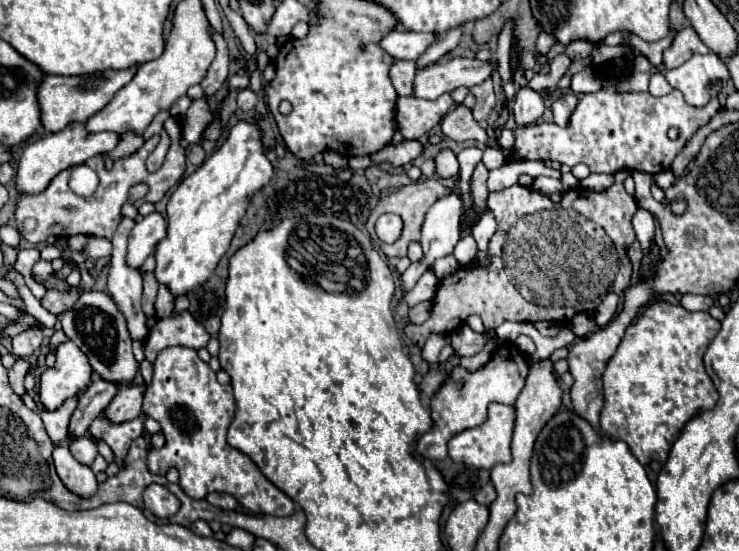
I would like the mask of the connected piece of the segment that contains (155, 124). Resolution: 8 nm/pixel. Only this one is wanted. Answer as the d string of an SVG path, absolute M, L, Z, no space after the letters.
M159 111L159 113L155 115L155 119L151 121L151 125L145 129L143 137L145 137L145 139L149 139L151 135L157 135L157 133L161 133L161 129L163 129L163 121L165 121L167 117L171 117L171 115L169 115L169 111Z

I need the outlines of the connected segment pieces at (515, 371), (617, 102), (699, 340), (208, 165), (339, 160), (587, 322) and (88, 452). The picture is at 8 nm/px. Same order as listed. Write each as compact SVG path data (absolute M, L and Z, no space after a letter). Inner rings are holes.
M501 343L493 357L481 365L477 371L467 371L461 365L455 365L447 371L447 381L439 387L439 391L431 397L431 411L433 411L433 429L425 433L419 443L417 451L425 459L441 461L447 457L447 443L451 437L465 429L473 429L481 425L487 419L487 405L497 401L497 403L507 403L513 405L519 391L523 389L523 377L527 377L527 359L525 355L513 345L513 343Z
M601 89L579 99L565 127L559 127L557 123L531 123L515 127L515 145L511 159L553 161L569 167L585 163L591 173L607 175L621 169L645 171L655 175L669 169L671 161L683 149L687 139L699 127L703 127L719 111L719 107L721 105L717 99L711 99L703 107L693 107L683 101L683 95L677 89L663 97L653 97L651 93L615 93ZM671 127L679 131L677 139L667 137L667 131Z
M665 301L651 303L643 315L627 327L625 337L609 359L603 375L605 407L601 411L599 425L609 439L625 441L641 465L649 465L651 461L665 465L671 445L677 441L683 425L701 409L711 409L719 399L719 393L703 365L703 353L715 339L719 327L721 323L705 311L691 313L681 305L669 305Z
M237 121L225 143L173 191L167 203L167 237L159 241L155 249L157 281L169 285L175 297L203 285L215 271L219 259L227 253L251 197L259 193L273 175L275 171L265 155L259 125Z
M325 151L325 153L323 153L323 159L325 159L325 163L327 163L327 165L333 165L335 169L343 169L343 167L347 167L347 159L345 159L345 157L341 157L339 153Z
M577 313L569 321L569 327L579 337L585 337L585 335L589 335L589 333L593 333L597 329L597 325L595 325L595 321L593 321L593 317L589 313Z
M87 437L73 439L73 441L69 443L69 449L71 449L71 453L75 453L75 459L77 459L77 461L83 461L85 465L91 465L93 459L97 457L95 443L93 443L93 439L87 439Z

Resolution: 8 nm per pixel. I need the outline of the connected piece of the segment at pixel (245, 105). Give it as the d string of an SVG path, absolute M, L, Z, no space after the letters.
M251 89L239 91L239 95L237 95L237 105L239 105L243 111L251 111L251 109L255 107L255 103L257 103L257 95L255 95Z

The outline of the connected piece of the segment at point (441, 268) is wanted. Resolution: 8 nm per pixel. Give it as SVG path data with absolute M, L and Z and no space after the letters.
M447 255L447 257L441 257L439 261L435 261L435 265L433 265L431 269L435 271L435 275L437 275L439 279L443 279L443 277L455 273L455 271L459 269L459 263L457 263L457 259L455 259L453 255Z

